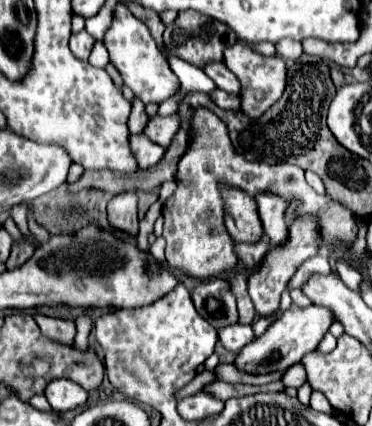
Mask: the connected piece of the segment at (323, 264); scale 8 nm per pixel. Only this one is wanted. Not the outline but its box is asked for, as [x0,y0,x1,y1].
[287,253,332,290]

